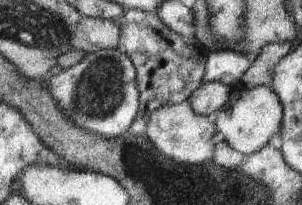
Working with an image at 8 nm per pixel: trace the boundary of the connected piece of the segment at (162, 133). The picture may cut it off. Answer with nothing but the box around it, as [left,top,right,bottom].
[148,100,216,167]

